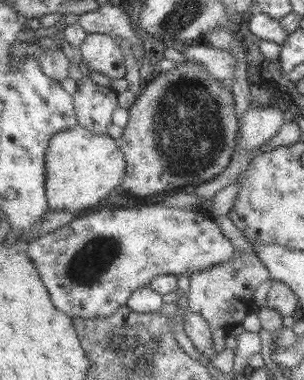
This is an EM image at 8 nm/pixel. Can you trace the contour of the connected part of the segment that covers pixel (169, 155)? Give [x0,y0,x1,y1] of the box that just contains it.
[118,61,241,197]

